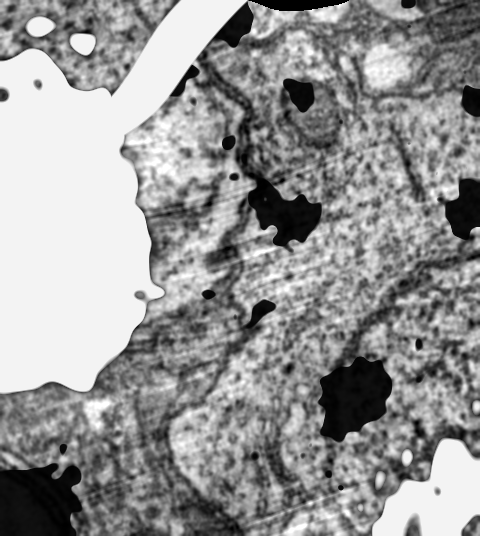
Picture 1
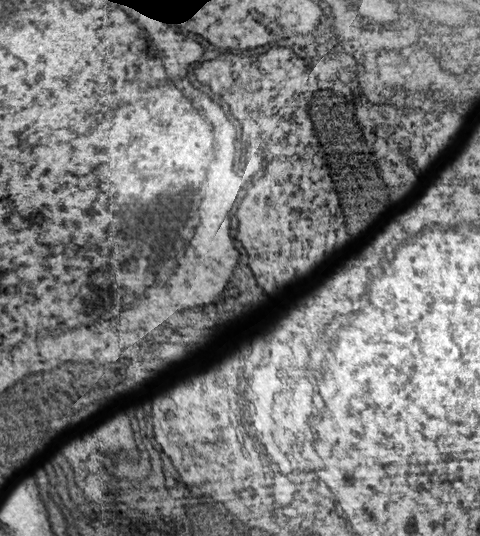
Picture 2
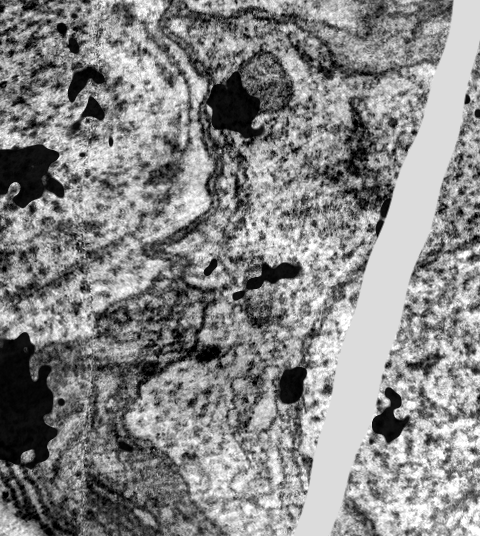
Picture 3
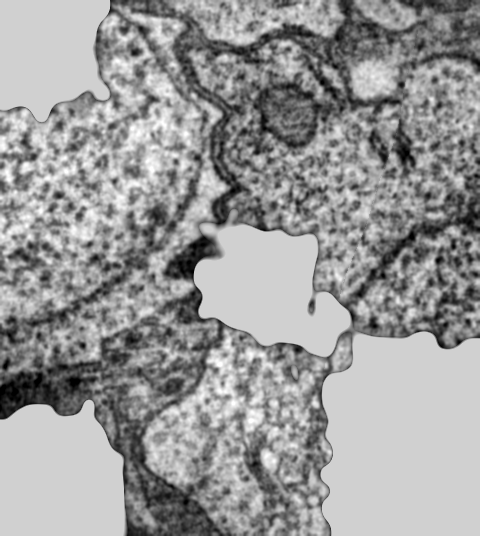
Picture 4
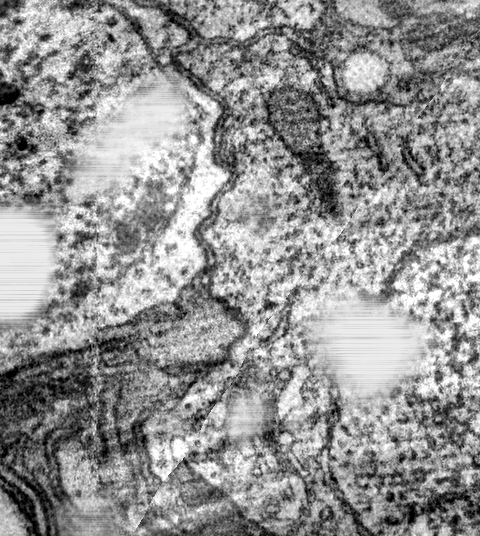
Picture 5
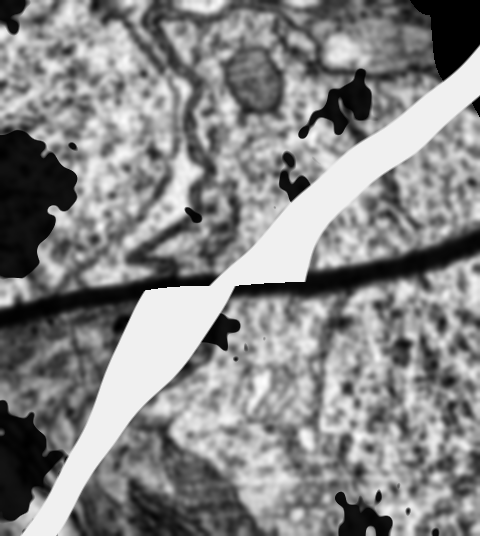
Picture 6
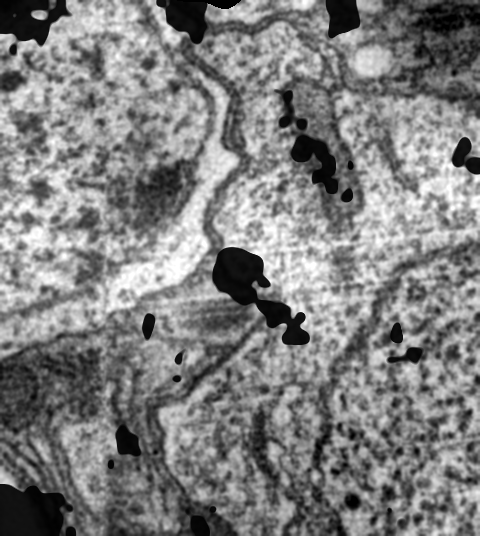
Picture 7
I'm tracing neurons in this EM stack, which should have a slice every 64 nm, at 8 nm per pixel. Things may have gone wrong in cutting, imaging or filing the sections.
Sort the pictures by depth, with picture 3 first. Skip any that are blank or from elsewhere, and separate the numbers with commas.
3, 6, 4, 1, 5, 7, 2

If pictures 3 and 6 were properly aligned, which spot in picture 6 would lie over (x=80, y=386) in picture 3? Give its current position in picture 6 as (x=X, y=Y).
(x=60, y=353)

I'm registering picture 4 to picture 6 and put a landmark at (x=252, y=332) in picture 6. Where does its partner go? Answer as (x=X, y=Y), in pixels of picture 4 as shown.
(x=243, y=362)

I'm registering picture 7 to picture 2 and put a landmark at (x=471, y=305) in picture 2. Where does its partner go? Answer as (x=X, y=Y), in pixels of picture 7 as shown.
(x=470, y=324)

